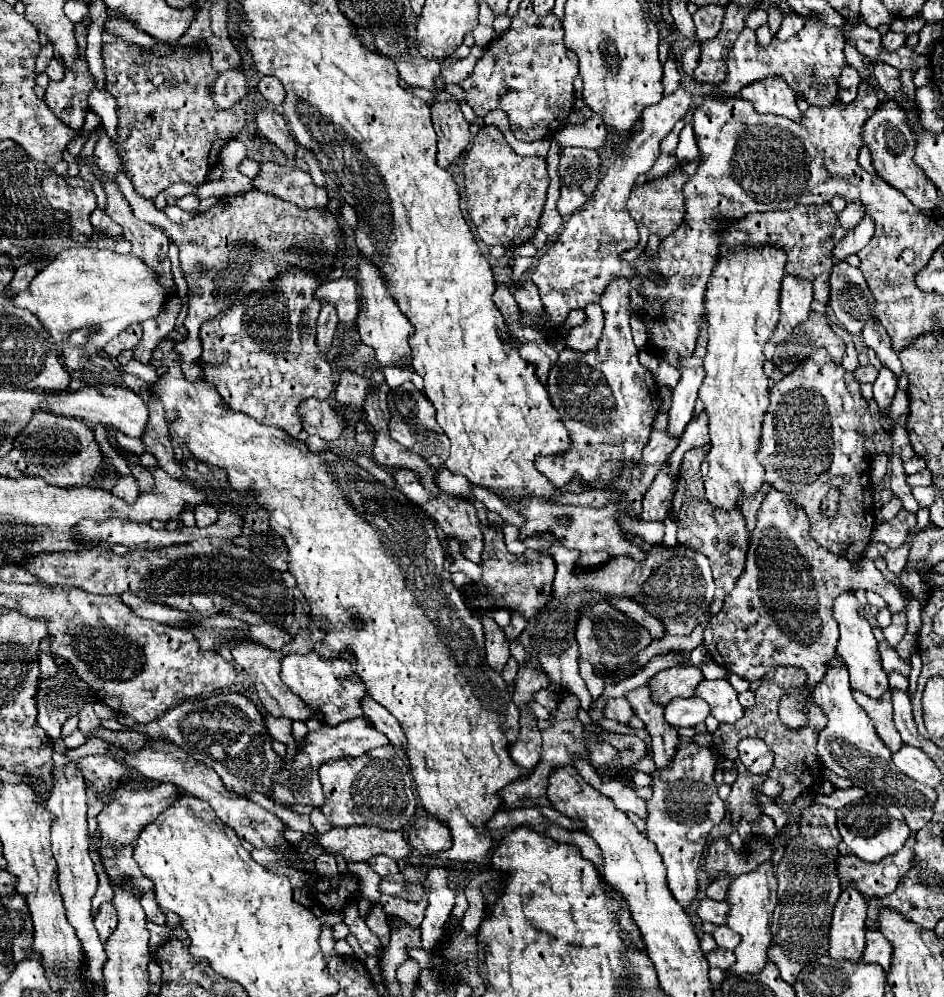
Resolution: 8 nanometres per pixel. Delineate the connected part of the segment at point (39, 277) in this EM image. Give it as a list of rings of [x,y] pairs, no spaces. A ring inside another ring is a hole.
[[[90,246],[60,252],[34,276],[26,294],[10,296],[10,304],[30,310],[50,332],[62,352],[64,368],[72,372],[84,370],[88,358],[94,352],[100,352],[108,340],[118,336],[130,324],[156,316],[162,310],[164,300],[166,288],[156,282],[154,270],[150,270],[138,256],[120,256],[112,250]],[[82,328],[94,328],[94,332],[84,336],[84,340],[76,340],[76,334]]]

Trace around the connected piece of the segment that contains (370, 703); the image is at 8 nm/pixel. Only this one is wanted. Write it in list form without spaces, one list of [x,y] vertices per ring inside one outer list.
[[[366,694],[362,698],[362,710],[366,712],[368,720],[372,720],[372,724],[388,736],[390,744],[394,744],[400,750],[406,750],[406,748],[402,748],[402,744],[406,744],[406,736],[402,736],[402,728],[400,728],[398,720],[390,712],[386,712],[386,708],[382,708],[374,700],[370,700],[370,694]]]

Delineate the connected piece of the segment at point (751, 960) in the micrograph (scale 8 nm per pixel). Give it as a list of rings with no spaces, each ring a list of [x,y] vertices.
[[[768,860],[766,864],[758,864],[758,868],[754,872],[742,874],[736,880],[732,880],[732,884],[728,888],[728,898],[726,900],[732,906],[730,914],[728,914],[726,926],[730,926],[734,932],[738,932],[742,936],[740,946],[734,950],[736,964],[730,968],[730,972],[734,972],[734,974],[760,972],[762,966],[768,962],[766,950],[768,950],[770,940],[772,940],[770,918],[772,918],[772,912],[776,908],[776,874],[774,874],[774,862]]]

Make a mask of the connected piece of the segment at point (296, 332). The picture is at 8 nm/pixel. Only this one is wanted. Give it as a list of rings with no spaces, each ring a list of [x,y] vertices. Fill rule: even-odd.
[[[290,270],[286,276],[276,278],[270,290],[258,290],[252,296],[242,300],[242,322],[228,330],[224,326],[224,314],[206,322],[200,330],[202,340],[202,366],[206,380],[216,386],[224,402],[252,416],[260,424],[276,426],[286,432],[286,436],[298,436],[302,424],[298,420],[296,406],[300,400],[314,396],[318,400],[326,400],[334,390],[332,366],[326,362],[326,356],[316,348],[316,320],[320,314],[320,302],[314,300],[314,292],[318,288],[316,278],[310,272]]]

